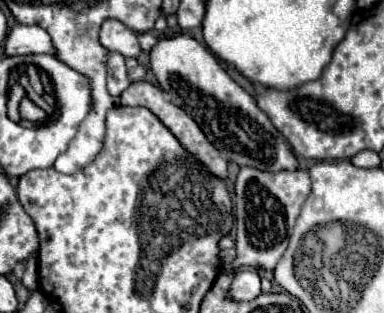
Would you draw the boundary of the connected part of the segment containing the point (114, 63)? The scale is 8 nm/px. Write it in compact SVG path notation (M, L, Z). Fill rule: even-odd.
M111 51L105 65L107 65L107 89L113 97L119 97L131 85L125 71L125 57L119 55L117 51Z

